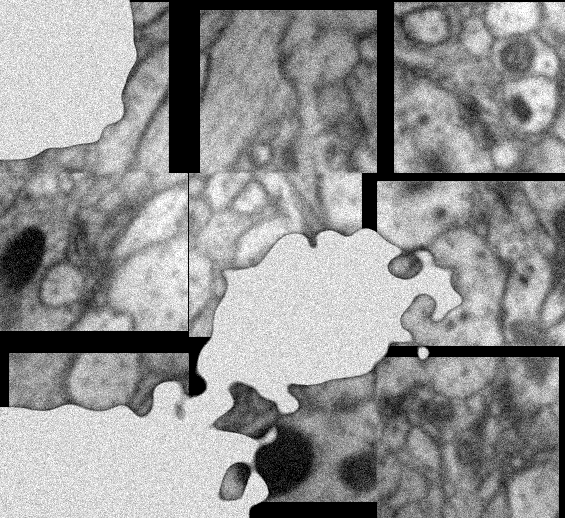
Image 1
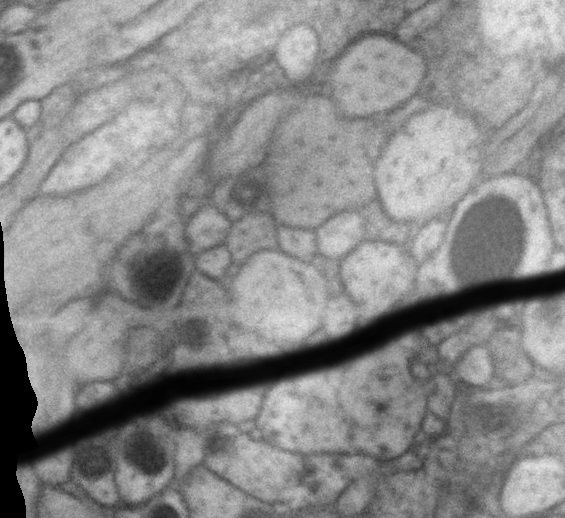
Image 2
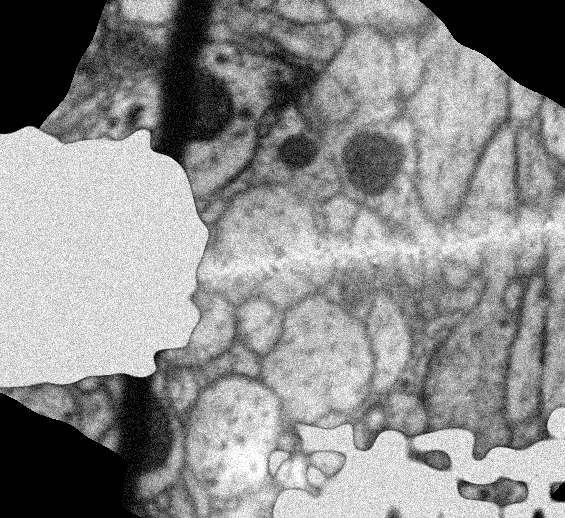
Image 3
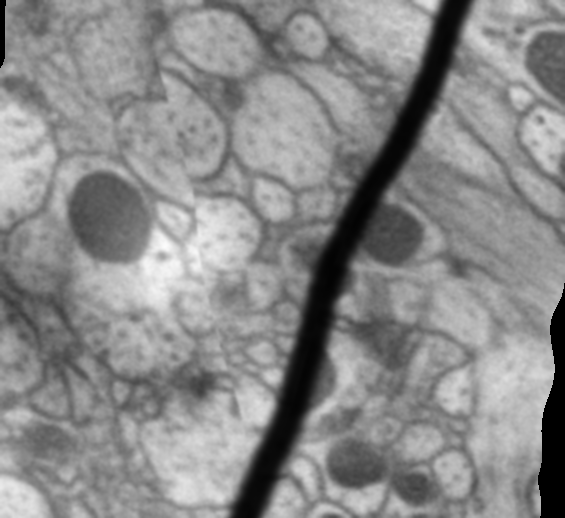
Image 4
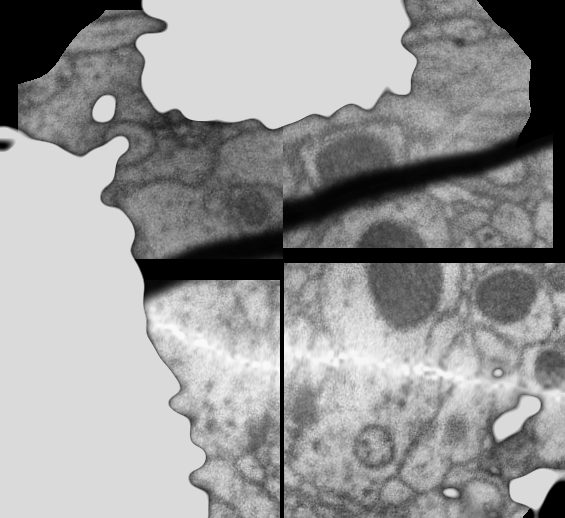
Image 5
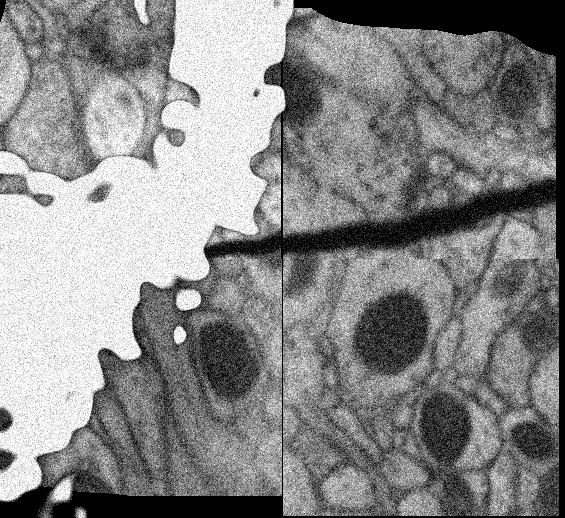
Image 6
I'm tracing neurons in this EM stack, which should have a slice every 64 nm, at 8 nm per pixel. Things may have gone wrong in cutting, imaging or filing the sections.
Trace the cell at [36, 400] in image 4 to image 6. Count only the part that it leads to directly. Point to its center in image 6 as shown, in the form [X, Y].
[479, 115]

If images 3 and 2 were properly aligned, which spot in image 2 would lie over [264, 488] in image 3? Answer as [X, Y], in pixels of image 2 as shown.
[445, 104]

